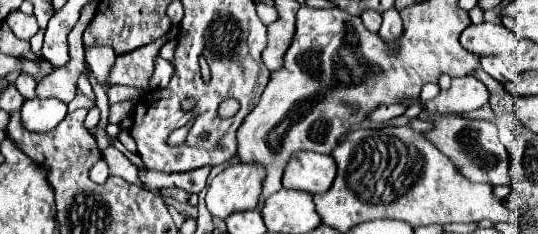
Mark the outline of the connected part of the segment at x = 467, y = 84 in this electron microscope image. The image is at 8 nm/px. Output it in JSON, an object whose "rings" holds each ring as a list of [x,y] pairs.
{"rings":[[[461,76],[453,78],[449,90],[441,90],[441,94],[429,102],[415,102],[411,108],[407,108],[405,114],[411,118],[419,118],[421,112],[469,112],[475,108],[481,108],[487,104],[487,88],[483,88],[481,80],[475,80],[475,76]]]}

